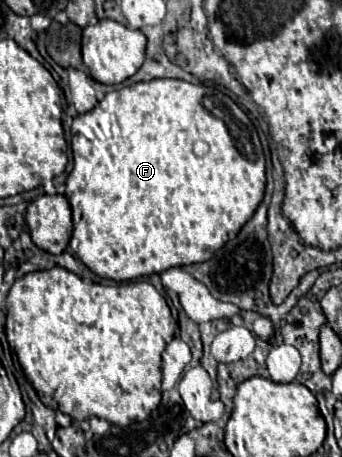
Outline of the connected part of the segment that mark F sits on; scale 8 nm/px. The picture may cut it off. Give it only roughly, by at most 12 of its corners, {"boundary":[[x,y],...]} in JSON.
{"boundary":[[136,82],[72,122],[76,256],[210,260],[264,198],[224,92]]}

